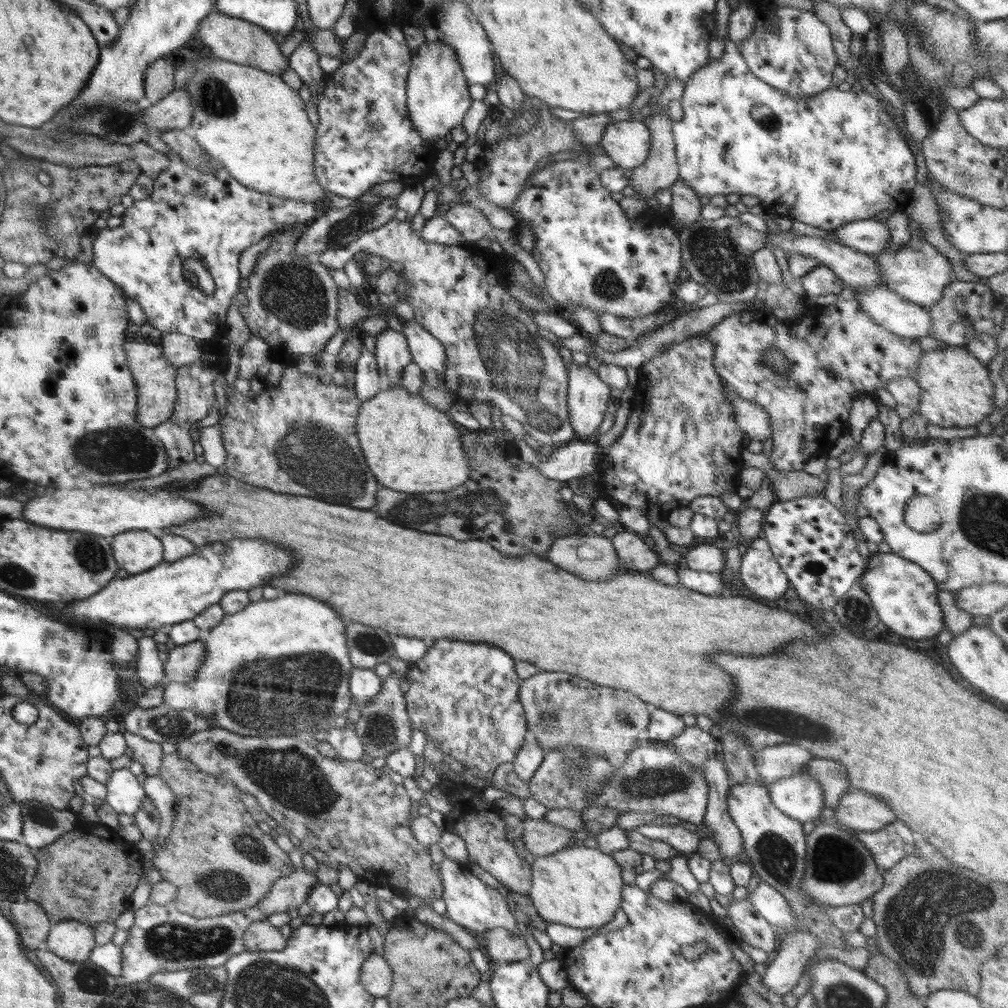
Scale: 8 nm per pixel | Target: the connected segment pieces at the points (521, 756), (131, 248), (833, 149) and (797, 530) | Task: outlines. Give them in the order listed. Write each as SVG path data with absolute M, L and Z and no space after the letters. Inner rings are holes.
M528 730L523 745L512 762L515 770L514 776L517 776L517 781L527 783L540 767L544 754L545 751L539 745L535 734Z
M170 148L169 152L164 154L164 156L168 158L168 169L166 169L164 173L160 174L158 178L153 180L152 194L150 194L150 196L144 200L134 202L131 208L124 211L124 214L121 216L122 223L118 227L110 228L102 225L98 229L96 239L93 241L94 259L92 262L94 266L96 266L96 269L100 270L100 273L104 274L104 276L108 277L110 281L115 282L116 285L120 286L128 298L132 299L134 302L137 302L141 306L141 309L147 316L147 322L154 326L154 328L157 328L163 333L185 334L186 336L198 338L200 341L205 341L212 338L212 336L215 334L217 325L225 323L230 302L232 302L232 299L234 299L238 293L240 280L242 280L239 269L237 268L240 254L242 254L242 252L244 252L248 246L252 246L252 244L260 242L260 240L262 240L262 238L264 238L264 236L266 236L269 232L284 232L291 224L300 224L301 222L306 221L312 222L318 218L318 213L316 211L315 204L298 202L296 200L286 200L278 196L257 192L257 190L248 188L238 183L235 179L232 179L232 175L230 175L230 173L224 169L224 165L212 159L212 157L206 154L206 152L204 152L204 158L208 158L210 168L212 168L212 173L200 171L198 167L194 167L194 169L188 167L188 165L186 165L186 163L180 159L180 155L178 155L178 153L174 153L174 151L172 151ZM189 258L196 258L202 261L206 268L208 268L208 273L210 273L212 276L215 285L215 291L211 295L204 294L200 289L194 288L186 282L184 277L185 271L182 267L184 267L184 261L188 260Z
M730 40L725 41L724 54L718 59L707 60L704 66L696 69L696 72L689 76L685 82L683 95L679 98L684 115L682 120L674 122L672 125L672 136L674 136L674 154L678 162L679 179L696 191L698 195L708 197L726 194L740 194L755 196L760 199L765 209L777 209L780 216L788 217L793 221L804 222L810 226L816 226L824 230L832 231L843 224L873 219L884 211L895 211L902 208L910 199L914 187L916 186L916 160L906 143L906 138L898 131L891 116L887 115L883 104L867 92L842 91L831 86L814 96L804 98L792 98L782 90L778 90L757 76L754 76L747 67L746 61L740 54L736 44Z
M803 496L802 498L772 504L765 513L763 535L770 542L771 551L776 559L776 562L778 562L782 572L784 572L784 574L786 574L788 577L790 584L794 586L796 594L798 594L800 600L803 600L808 607L814 606L816 610L833 610L833 608L836 606L836 603L851 589L851 586L865 571L865 562L862 560L860 552L856 549L856 538L850 529L850 525L846 523L844 515L842 515L842 513L836 507L834 507L834 505L832 505L832 503L830 503L825 496Z

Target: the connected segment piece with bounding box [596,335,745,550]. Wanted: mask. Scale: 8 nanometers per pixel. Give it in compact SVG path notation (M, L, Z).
M697 335L696 337L690 337L684 342L676 342L672 346L665 348L658 356L652 358L650 362L642 365L642 372L644 372L644 380L646 382L640 382L638 380L634 389L634 395L632 398L632 408L630 416L628 416L628 422L625 429L620 433L619 437L605 450L602 455L601 461L596 470L600 471L603 478L601 482L598 482L597 486L600 489L601 495L605 496L605 499L609 500L611 504L615 505L615 502L619 502L623 505L630 505L639 508L644 516L650 520L650 524L662 528L664 536L668 539L671 546L676 549L690 549L690 544L694 542L695 534L689 529L689 527L672 526L667 522L667 515L672 510L678 507L688 506L690 501L693 501L697 496L713 496L719 497L723 492L735 491L737 488L738 477L741 474L741 470L745 468L743 461L741 460L741 453L745 448L742 438L744 438L745 432L736 424L736 415L734 415L734 409L732 405L727 401L726 395L723 393L725 382L721 376L716 372L713 365L713 348L715 345L710 342L703 335Z

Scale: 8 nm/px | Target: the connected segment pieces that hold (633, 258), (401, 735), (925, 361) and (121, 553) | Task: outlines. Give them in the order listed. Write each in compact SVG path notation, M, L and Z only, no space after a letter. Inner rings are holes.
M563 158L552 167L538 170L528 178L507 212L516 219L517 225L525 224L536 237L532 257L544 273L542 288L545 295L558 311L563 311L569 304L581 304L620 318L644 318L663 311L684 274L681 239L674 227L664 226L656 214L652 214L650 228L640 218L629 220L622 203L611 198L611 192L602 187L598 172L588 164Z
M389 658L386 663L394 670L394 675L390 675L384 680L382 690L370 702L357 707L360 711L360 718L353 726L356 736L364 747L364 753L373 759L386 759L390 754L409 746L412 732L405 699L400 689L401 679L406 678L409 662L398 658Z
M949 345L940 350L924 351L917 364L917 379L920 387L920 400L916 412L925 416L928 423L942 428L968 428L976 426L988 418L994 410L992 396L994 385L989 379L989 373L983 361L978 360L962 346Z
M126 531L112 537L112 552L122 570L135 575L163 561L163 544L155 532Z

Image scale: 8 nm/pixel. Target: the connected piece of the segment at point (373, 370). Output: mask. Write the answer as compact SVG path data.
M362 349L355 366L355 374L352 377L354 388L363 403L365 400L372 398L383 387L383 382L377 371L377 360L375 353L368 352L368 349Z

